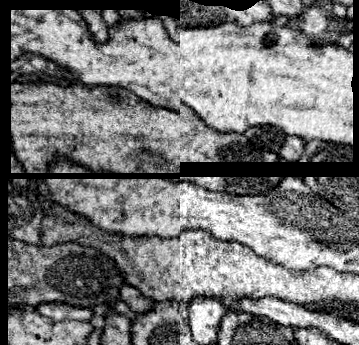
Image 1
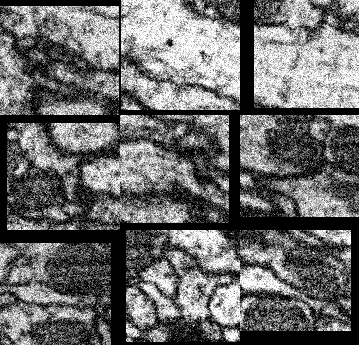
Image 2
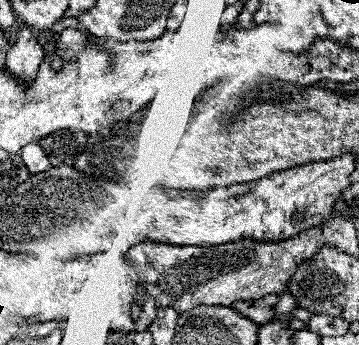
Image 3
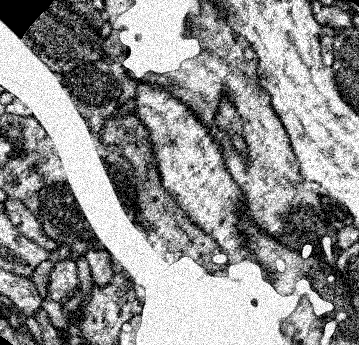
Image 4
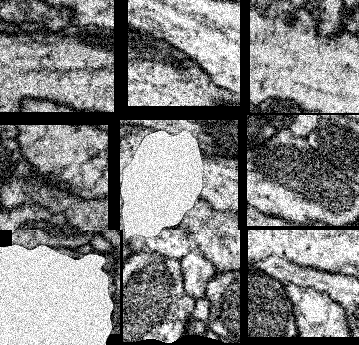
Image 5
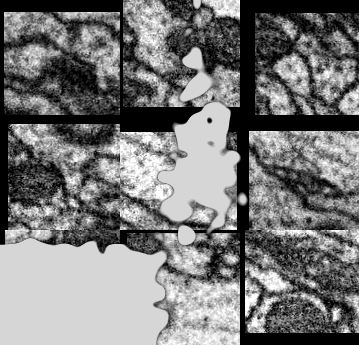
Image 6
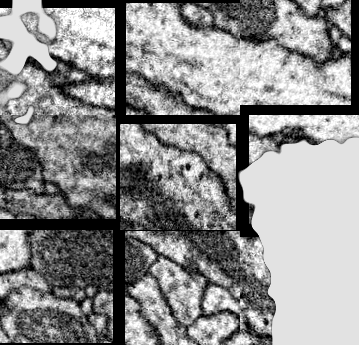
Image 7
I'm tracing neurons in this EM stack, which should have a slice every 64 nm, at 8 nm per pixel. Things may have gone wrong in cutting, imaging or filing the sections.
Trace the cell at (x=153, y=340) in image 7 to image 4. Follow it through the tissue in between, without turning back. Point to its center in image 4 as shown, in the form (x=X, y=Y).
(x=63, y=281)

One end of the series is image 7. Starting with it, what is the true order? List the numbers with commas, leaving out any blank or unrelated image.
7, 6, 2, 4, 1, 5, 3

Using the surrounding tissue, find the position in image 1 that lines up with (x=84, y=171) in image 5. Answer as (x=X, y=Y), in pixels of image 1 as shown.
(x=108, y=213)

